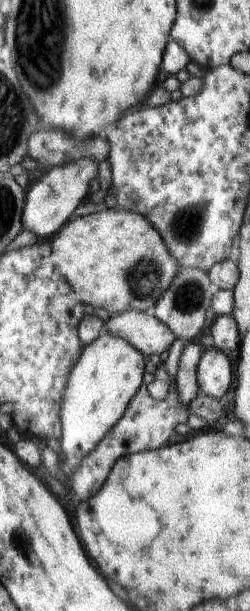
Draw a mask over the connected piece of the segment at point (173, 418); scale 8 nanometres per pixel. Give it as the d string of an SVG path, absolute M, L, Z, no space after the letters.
M145 373L143 378L142 386L132 396L124 416L114 424L102 442L72 472L68 486L80 498L80 502L86 502L92 494L96 494L102 488L117 460L137 452L158 450L166 446L170 436L175 432L176 425L187 422L189 408L184 408L184 404L178 400L175 381L168 387L167 397L157 401L148 393L148 385L154 380L153 374Z

